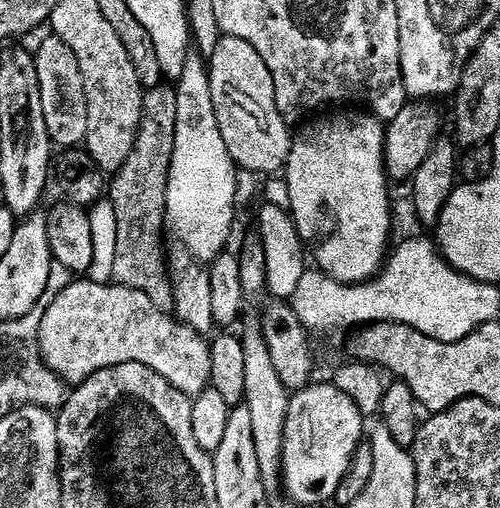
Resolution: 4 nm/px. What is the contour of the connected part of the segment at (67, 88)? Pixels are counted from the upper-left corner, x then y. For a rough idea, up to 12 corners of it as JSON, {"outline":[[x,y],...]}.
{"outline":[[52,35],[35,50],[42,115],[53,146],[88,135],[78,59]]}

